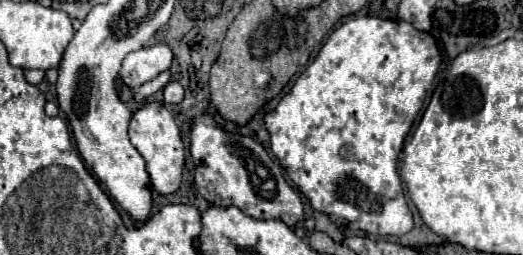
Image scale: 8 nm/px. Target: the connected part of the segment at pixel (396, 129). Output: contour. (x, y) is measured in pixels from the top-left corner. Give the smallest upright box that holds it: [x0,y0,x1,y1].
[265,17,441,237]

